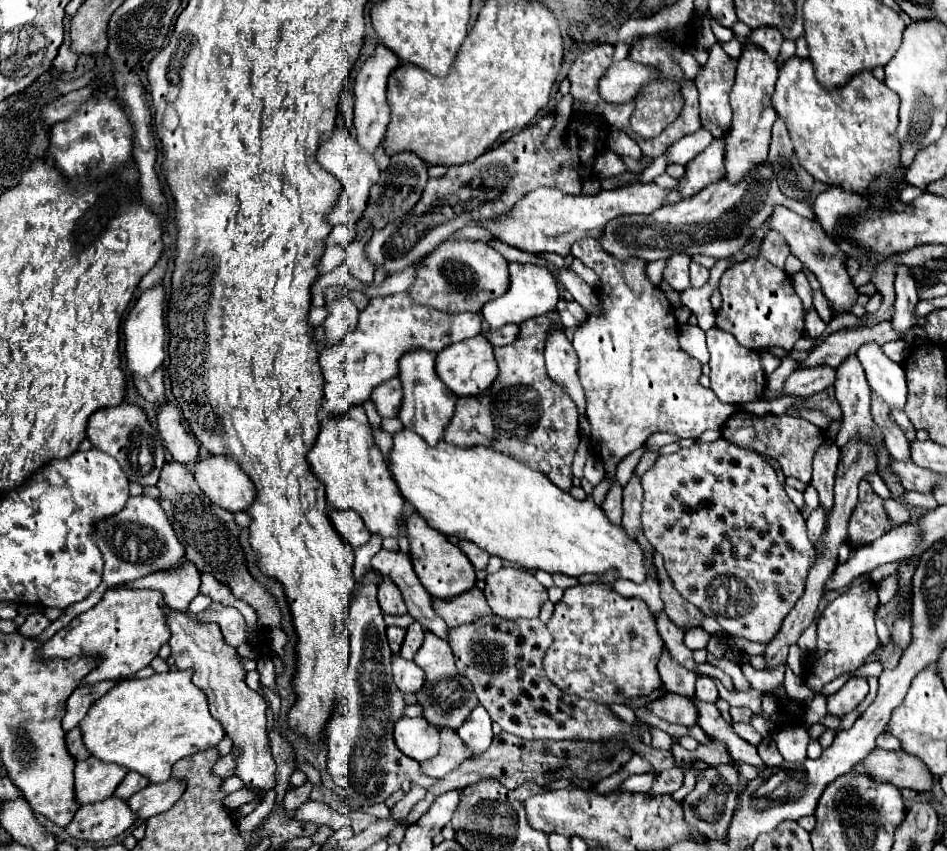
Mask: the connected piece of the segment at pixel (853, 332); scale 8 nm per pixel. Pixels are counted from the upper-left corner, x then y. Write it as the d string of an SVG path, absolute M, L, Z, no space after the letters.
M881 321L873 327L855 327L855 329L843 329L837 333L831 333L817 349L811 351L811 355L801 361L801 367L809 365L831 365L839 367L849 355L857 353L857 349L865 343L877 343L885 345L887 341L899 339L897 333L891 327L891 321Z

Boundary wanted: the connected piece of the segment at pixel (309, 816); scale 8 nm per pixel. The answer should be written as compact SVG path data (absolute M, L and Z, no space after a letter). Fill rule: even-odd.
M309 799L297 809L294 819L312 822L317 826L327 825L325 821L329 821L329 813L327 813L325 809L331 809L331 811L334 811L329 805L323 802ZM321 807L323 807L323 813L317 811L317 809L321 809Z

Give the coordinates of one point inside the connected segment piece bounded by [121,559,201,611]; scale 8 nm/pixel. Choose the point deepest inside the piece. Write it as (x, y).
(179, 586)

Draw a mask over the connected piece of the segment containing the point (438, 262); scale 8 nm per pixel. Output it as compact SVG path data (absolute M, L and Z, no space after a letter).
M447 239L433 253L423 257L417 265L417 277L407 289L409 297L417 305L429 305L445 313L479 313L487 301L501 297L509 287L507 259L483 241L471 239Z

